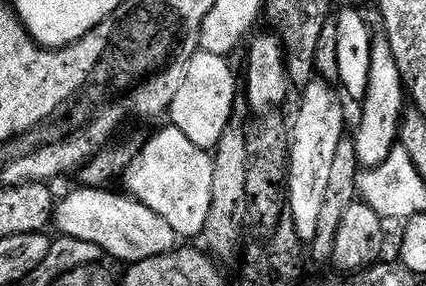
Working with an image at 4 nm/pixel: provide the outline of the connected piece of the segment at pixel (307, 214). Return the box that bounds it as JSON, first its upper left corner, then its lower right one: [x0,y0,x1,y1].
[286,80,346,244]

